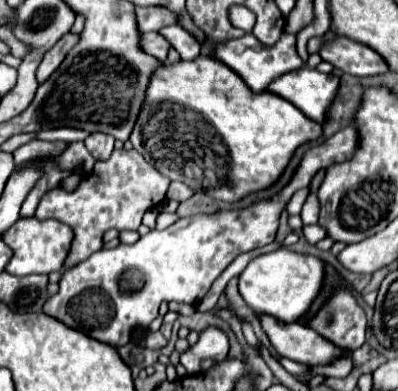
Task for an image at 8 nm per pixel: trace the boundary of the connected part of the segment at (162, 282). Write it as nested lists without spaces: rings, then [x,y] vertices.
[[[349,125],[329,137],[323,145],[307,151],[293,179],[275,199],[257,203],[255,207],[243,211],[219,211],[213,215],[185,217],[163,231],[149,231],[133,245],[119,243],[115,249],[103,249],[91,255],[87,261],[63,271],[59,291],[45,301],[43,313],[101,343],[109,343],[113,347],[127,345],[135,327],[149,327],[159,315],[161,301],[199,303],[211,283],[237,255],[273,243],[279,213],[291,195],[297,189],[307,187],[319,169],[351,159],[357,147],[357,127]]]

